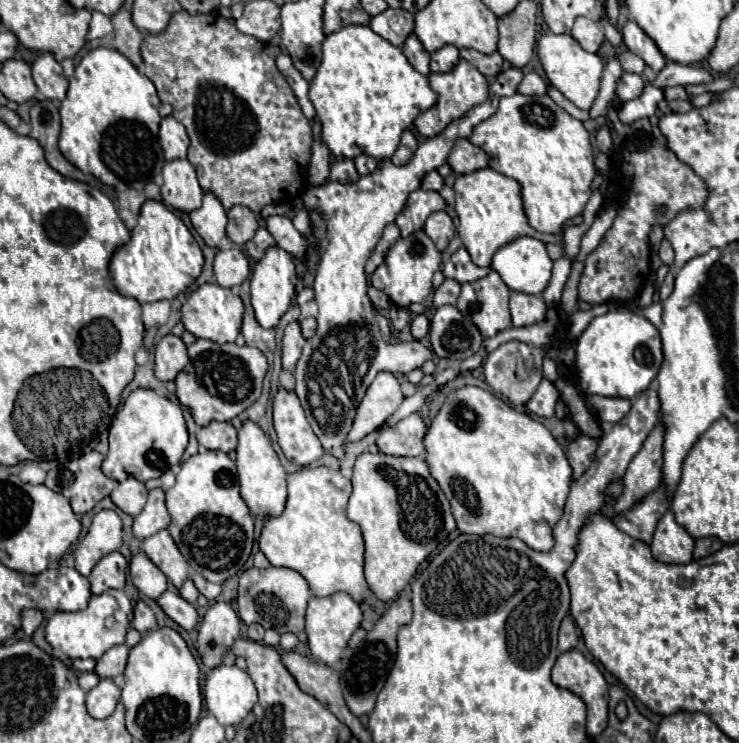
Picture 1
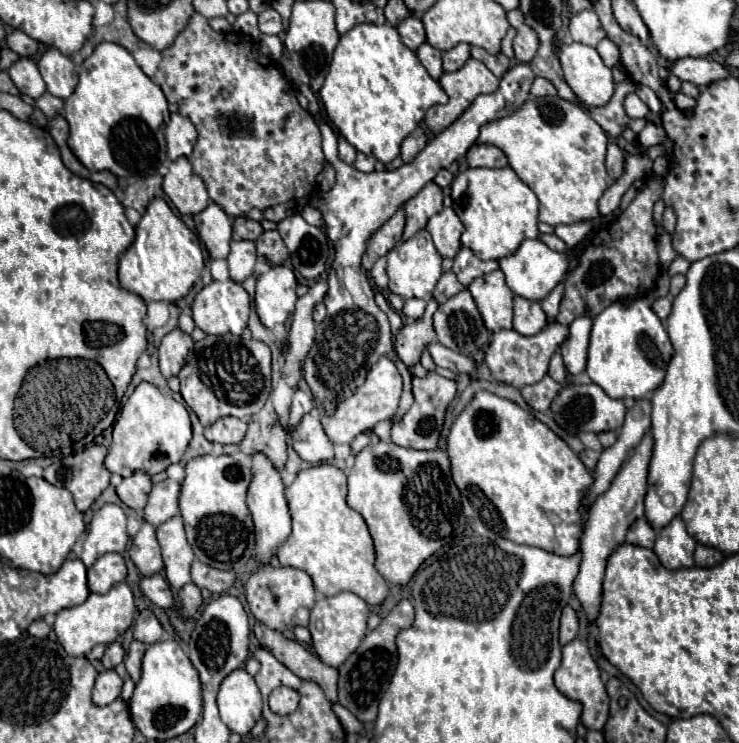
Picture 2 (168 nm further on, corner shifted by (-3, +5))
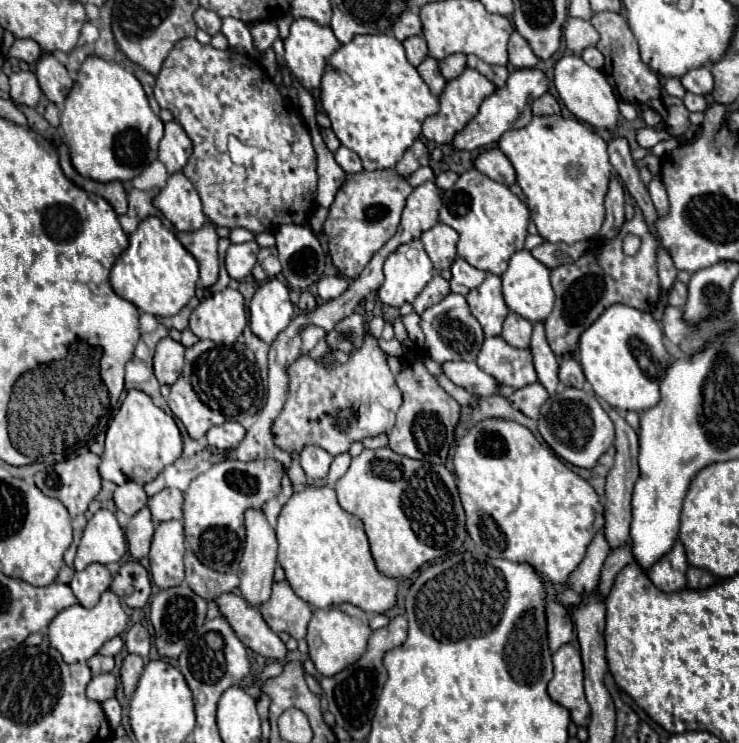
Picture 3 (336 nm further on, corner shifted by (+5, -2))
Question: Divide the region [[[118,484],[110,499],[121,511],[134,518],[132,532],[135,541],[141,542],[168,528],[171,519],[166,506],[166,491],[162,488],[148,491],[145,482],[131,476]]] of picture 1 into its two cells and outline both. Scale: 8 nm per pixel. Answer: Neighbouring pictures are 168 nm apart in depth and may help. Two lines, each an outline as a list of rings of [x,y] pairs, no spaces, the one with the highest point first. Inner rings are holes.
[[[128,477],[118,482],[116,489],[113,489],[110,499],[132,518],[137,517],[148,499],[148,489],[145,482],[138,481],[135,477]]]
[[[162,488],[148,491],[148,499],[143,510],[134,518],[132,532],[135,541],[138,539],[137,542],[141,542],[168,528],[171,519],[166,506],[165,492]]]

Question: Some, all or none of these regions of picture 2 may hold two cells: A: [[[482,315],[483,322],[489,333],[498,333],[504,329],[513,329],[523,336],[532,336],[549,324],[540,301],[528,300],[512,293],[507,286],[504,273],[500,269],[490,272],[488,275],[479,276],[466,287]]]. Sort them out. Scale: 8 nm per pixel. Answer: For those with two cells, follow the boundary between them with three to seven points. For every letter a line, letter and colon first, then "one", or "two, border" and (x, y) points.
A: two, border (514, 295), (512, 299), (513, 328)

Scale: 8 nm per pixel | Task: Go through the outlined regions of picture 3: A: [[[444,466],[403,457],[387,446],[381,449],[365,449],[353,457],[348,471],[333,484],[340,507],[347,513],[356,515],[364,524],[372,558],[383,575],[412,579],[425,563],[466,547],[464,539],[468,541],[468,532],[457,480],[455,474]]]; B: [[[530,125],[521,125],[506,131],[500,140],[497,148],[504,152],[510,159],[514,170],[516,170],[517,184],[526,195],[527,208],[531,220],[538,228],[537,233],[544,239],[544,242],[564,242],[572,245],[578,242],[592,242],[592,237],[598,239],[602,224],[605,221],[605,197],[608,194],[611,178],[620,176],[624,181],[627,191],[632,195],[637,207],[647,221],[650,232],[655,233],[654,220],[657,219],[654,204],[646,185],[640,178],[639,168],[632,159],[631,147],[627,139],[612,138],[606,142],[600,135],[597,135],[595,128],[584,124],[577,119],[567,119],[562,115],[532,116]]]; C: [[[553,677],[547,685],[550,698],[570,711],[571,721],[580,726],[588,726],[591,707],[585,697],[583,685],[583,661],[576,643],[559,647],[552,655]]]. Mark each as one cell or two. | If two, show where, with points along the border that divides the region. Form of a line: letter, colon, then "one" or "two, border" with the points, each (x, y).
A: one
B: two, border (608, 142), (607, 152), (615, 174)
C: one

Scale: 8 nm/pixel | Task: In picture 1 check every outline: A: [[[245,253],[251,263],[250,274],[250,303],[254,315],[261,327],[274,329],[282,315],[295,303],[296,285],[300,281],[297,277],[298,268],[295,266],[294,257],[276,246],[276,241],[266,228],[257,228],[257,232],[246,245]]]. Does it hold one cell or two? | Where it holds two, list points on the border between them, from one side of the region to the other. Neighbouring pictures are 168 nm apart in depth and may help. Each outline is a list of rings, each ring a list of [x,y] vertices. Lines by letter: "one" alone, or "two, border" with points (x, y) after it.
A: two, border (276, 246), (270, 247), (259, 260), (253, 261)

